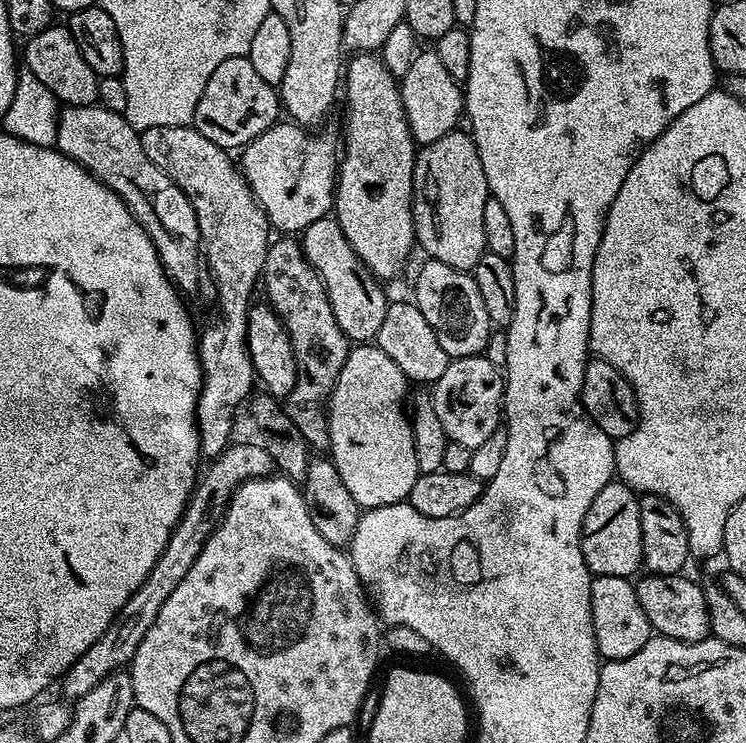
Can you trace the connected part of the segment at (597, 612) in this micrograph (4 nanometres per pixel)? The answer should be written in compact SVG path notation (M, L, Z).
M627 576L595 577L590 586L590 606L596 651L604 660L621 660L638 654L654 635L646 610L642 610L642 602L638 602L636 585Z

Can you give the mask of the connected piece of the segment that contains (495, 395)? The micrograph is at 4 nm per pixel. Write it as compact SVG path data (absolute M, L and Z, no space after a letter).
M487 355L458 356L446 366L446 374L438 378L431 385L430 399L434 406L434 414L438 414L438 422L442 422L442 430L446 430L449 440L458 442L467 448L477 448L490 438L502 424L502 405L504 403L504 378L501 369L492 360L487 360Z

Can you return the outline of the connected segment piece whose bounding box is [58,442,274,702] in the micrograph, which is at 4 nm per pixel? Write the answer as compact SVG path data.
M247 442L229 443L228 447L209 464L212 465L205 472L203 469L196 487L192 489L184 513L180 515L180 521L176 523L166 542L166 550L162 550L158 562L154 562L154 570L146 574L146 582L142 582L142 586L138 586L138 590L130 594L130 598L122 606L122 610L118 610L118 614L110 622L102 638L98 638L98 642L94 642L94 646L90 646L86 654L79 656L65 670L58 684L58 688L64 691L65 701L81 700L86 694L90 694L90 690L94 690L94 686L98 686L98 682L102 682L102 678L127 669L131 665L138 646L142 646L142 638L146 638L146 630L154 626L154 618L158 618L158 610L162 610L162 602L170 598L174 586L178 586L178 582L186 578L190 566L194 566L194 558L198 558L202 546L208 541L208 536L212 532L214 518L224 515L224 509L228 507L232 496L242 487L245 480L271 476L274 472L270 454L266 454L262 446L254 446Z

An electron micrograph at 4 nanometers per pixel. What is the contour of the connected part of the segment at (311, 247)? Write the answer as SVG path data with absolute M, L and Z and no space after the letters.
M329 214L318 218L318 222L310 222L310 226L306 226L302 233L302 247L304 257L311 262L326 286L334 318L338 318L342 332L352 342L375 341L378 330L386 319L390 296L384 293L385 285L372 275L355 253L335 215Z

